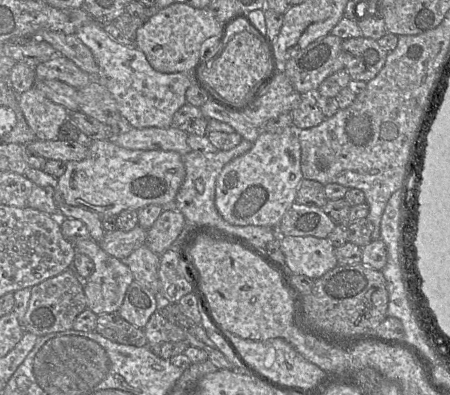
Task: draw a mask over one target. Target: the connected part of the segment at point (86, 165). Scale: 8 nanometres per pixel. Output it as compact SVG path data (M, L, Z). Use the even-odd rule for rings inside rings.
M94 140L88 145L87 156L81 161L66 162L64 174L57 179L57 191L61 199L69 205L79 206L84 209L96 213L99 218L116 217L121 211L126 209L138 210L150 204L158 204L161 206L171 206L174 202L176 194L185 178L185 167L182 161L182 156L175 151L163 150L130 150L118 146L113 140Z

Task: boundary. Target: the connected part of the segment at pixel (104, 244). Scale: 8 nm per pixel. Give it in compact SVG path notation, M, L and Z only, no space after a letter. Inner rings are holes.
M137 225L129 231L116 229L113 232L105 233L98 244L107 254L124 260L134 250L145 245L146 237L147 230Z

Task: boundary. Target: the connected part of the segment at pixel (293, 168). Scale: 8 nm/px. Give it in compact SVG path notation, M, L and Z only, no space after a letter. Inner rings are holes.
M294 126L281 133L261 131L248 152L223 167L216 180L215 206L225 221L235 226L279 226L303 179L298 131Z

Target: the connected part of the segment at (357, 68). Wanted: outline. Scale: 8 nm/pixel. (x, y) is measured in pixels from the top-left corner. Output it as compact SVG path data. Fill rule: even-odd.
M364 36L343 40L344 69L352 80L368 82L382 69L388 52L377 40Z

